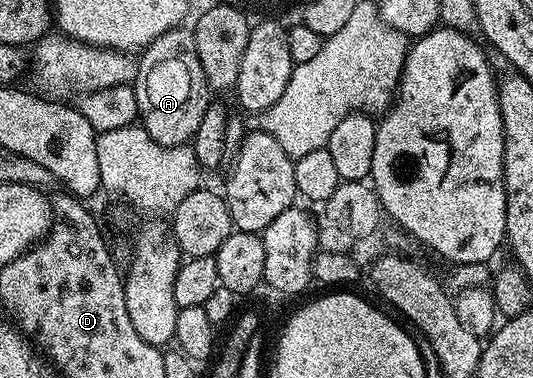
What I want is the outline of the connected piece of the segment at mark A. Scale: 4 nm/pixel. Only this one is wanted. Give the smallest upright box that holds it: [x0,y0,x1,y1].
[134,27,210,147]

